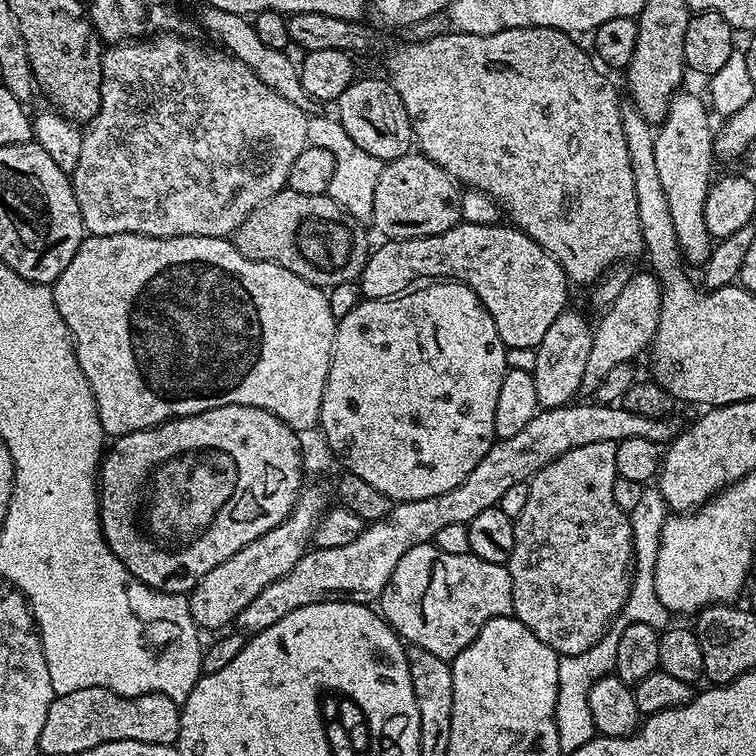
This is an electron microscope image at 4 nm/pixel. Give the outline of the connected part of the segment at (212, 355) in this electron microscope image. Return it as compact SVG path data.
M129 232L109 236L88 234L74 258L70 258L70 266L66 266L56 283L51 285L51 290L54 306L58 306L58 314L62 314L72 333L78 366L82 366L82 374L86 374L86 382L90 382L90 390L98 406L98 418L109 437L125 436L143 428L155 428L170 419L193 416L227 404L266 410L290 425L297 434L305 434L320 423L322 394L330 374L332 347L336 337L337 318L331 313L329 293L306 282L306 278L298 278L298 274L290 274L290 270L282 266L246 258L231 239L222 236L139 236Z

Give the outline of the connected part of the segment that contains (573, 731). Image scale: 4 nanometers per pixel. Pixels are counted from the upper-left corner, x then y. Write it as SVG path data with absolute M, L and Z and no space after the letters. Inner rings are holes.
M609 630L590 650L573 656L561 656L558 666L558 702L556 703L556 725L558 726L558 742L561 753L571 754L597 735L594 718L590 714L590 686L596 680L609 675L616 667L618 654L619 631Z

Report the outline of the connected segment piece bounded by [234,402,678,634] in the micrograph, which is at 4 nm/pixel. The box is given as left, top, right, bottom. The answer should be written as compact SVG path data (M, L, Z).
M573 402L565 404L562 408L546 408L537 411L536 417L526 426L522 426L522 430L514 434L514 438L496 440L490 451L482 458L482 462L478 462L478 466L474 466L471 474L454 490L446 490L446 494L438 494L434 498L425 500L393 503L390 514L386 514L384 520L371 521L362 530L362 534L358 534L358 538L354 538L354 542L349 542L347 546L313 547L305 551L304 557L294 566L294 570L290 570L290 574L282 574L282 578L270 582L270 586L266 586L266 590L262 590L262 594L258 594L254 602L250 602L250 606L246 606L236 615L235 627L245 634L255 634L266 630L266 626L274 626L278 618L286 618L286 614L302 606L314 606L318 602L349 600L355 604L375 605L380 595L386 590L386 582L390 582L390 574L394 574L394 566L402 562L402 554L406 554L406 550L414 550L414 546L419 544L433 543L438 530L455 524L468 525L474 518L478 518L478 514L482 514L482 510L497 507L502 494L506 494L510 486L531 480L538 470L554 462L554 458L566 454L566 450L578 446L590 446L590 442L619 442L626 438L650 438L650 442L664 446L678 432L678 428L671 424L673 421L668 418L663 420L646 418L642 414L634 414L623 406L615 404L580 403Z

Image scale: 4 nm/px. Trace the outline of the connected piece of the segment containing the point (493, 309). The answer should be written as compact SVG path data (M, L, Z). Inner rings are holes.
M461 222L450 230L433 236L419 236L409 240L385 239L371 249L366 266L360 272L358 285L360 294L366 300L391 300L413 287L417 282L429 278L447 278L458 284L465 284L486 306L490 318L494 318L494 326L498 330L498 338L502 338L505 348L537 348L554 318L569 307L568 288L570 281L564 268L538 242L534 242L526 233L515 226L503 228L503 223L469 224Z

